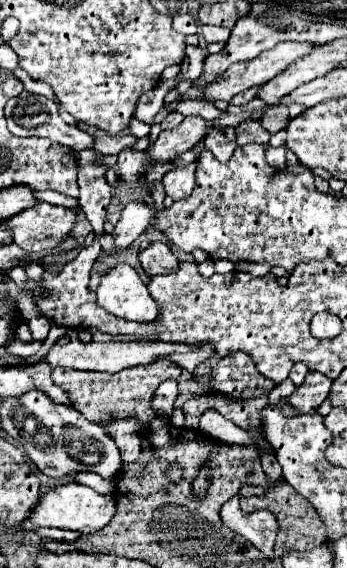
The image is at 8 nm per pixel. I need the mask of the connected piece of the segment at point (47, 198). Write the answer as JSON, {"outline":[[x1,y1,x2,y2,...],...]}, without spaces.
{"outline":[[38,191,38,193,34,193,34,199,36,199,36,203,50,203,50,205,64,205,64,207,76,207,78,205,78,199,62,197,56,191]]}

